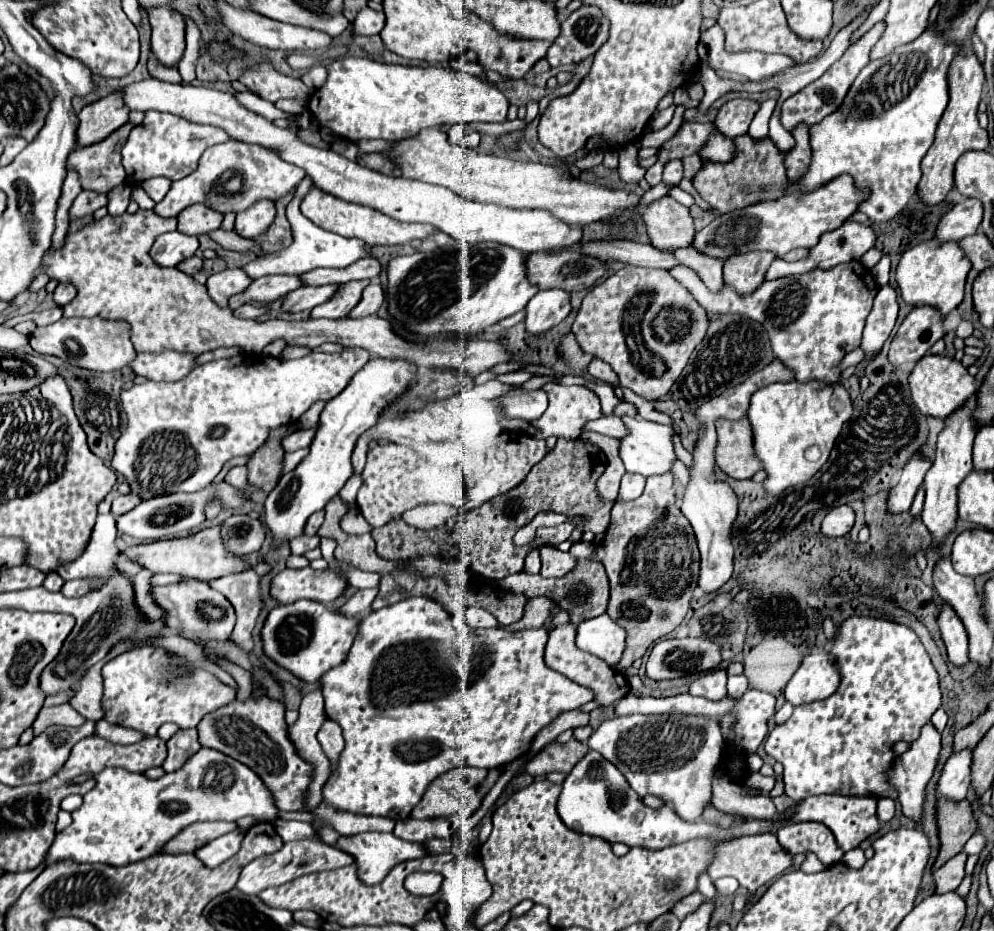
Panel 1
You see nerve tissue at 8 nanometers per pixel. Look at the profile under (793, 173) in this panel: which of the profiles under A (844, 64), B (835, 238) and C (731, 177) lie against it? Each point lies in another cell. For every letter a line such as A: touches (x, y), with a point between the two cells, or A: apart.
A: touches (799, 124)
B: apart
C: touches (785, 169)

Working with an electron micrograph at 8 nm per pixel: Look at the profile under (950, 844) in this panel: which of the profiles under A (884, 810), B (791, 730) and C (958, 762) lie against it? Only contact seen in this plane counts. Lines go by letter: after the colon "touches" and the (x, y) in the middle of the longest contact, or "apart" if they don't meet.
A: apart
B: apart
C: touches (953, 800)

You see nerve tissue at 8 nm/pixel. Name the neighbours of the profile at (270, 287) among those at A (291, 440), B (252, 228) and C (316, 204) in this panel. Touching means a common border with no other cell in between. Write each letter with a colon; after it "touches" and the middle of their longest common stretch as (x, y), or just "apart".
A: apart
B: apart
C: apart

